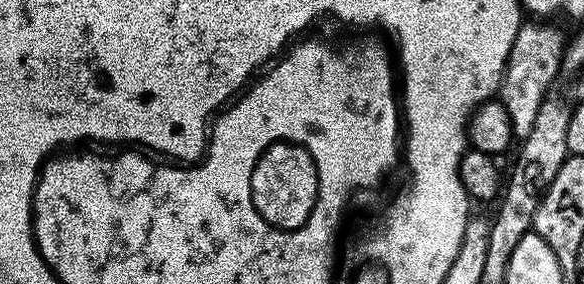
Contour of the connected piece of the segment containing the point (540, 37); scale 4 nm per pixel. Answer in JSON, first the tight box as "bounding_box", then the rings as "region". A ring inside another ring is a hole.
{"bounding_box":[501,21,565,141],"region":[[[547,21],[524,22],[520,26],[517,37],[513,41],[513,49],[509,49],[507,68],[503,74],[503,85],[501,88],[501,102],[507,111],[511,122],[511,129],[516,140],[522,141],[529,133],[533,121],[537,121],[537,109],[541,109],[544,99],[548,98],[551,82],[560,78],[559,67],[563,64],[563,53],[565,50],[565,35],[555,27],[550,27]]]}

